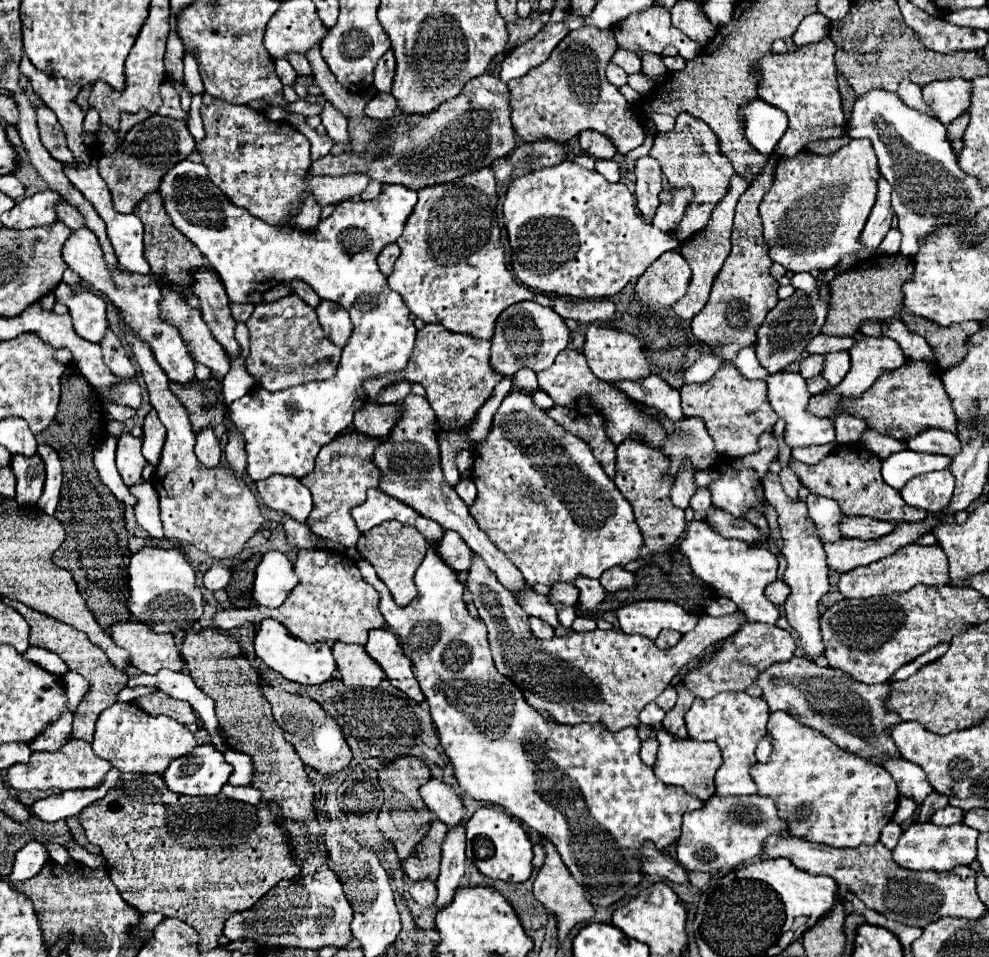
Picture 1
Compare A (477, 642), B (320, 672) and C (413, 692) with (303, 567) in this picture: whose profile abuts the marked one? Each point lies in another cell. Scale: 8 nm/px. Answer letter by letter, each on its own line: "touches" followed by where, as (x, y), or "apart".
A: touches (380, 610)
B: touches (290, 632)
C: touches (369, 631)

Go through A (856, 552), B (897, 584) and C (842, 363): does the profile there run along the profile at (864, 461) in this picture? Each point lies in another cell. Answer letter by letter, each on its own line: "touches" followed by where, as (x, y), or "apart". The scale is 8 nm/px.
A: touches (915, 521)
B: apart
C: apart

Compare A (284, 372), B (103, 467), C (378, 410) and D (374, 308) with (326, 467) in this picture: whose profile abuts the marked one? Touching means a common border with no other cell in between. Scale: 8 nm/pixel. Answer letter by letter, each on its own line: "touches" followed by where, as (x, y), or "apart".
A: apart
B: apart
C: touches (367, 435)
D: touches (317, 455)

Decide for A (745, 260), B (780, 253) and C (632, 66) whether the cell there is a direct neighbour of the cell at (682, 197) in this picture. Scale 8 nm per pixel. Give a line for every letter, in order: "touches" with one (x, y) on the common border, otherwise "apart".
A: apart
B: apart
C: apart

